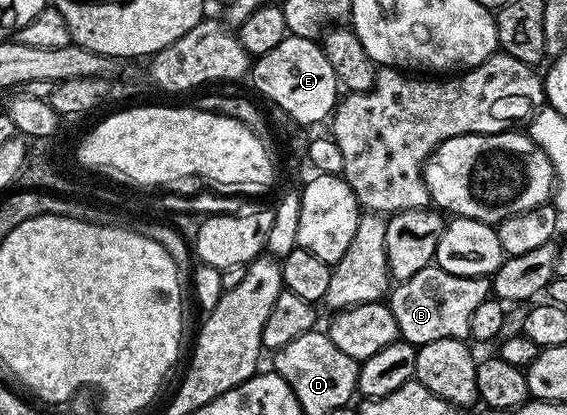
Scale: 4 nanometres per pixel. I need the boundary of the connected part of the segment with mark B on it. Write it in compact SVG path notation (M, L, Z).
M437 265L423 268L411 279L392 287L389 305L400 337L420 348L434 340L469 338L471 314L491 294L491 280L483 277L461 277L443 272Z

